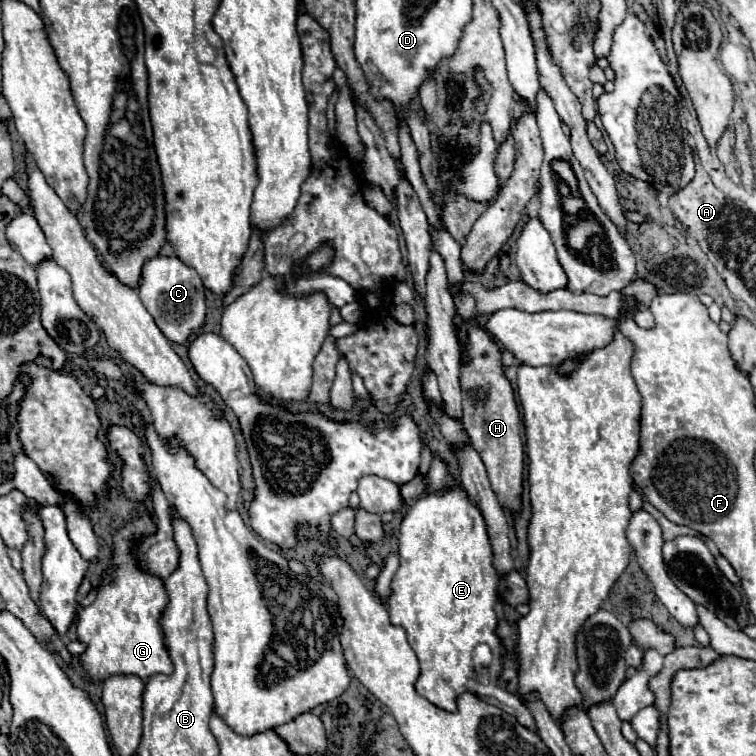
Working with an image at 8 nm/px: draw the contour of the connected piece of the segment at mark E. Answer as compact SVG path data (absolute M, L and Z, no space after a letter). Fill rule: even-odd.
M440 456L432 458L428 490L430 492L406 512L400 524L400 568L392 578L392 594L388 598L390 620L408 630L408 642L420 660L418 694L434 706L454 712L454 696L458 696L458 692L474 692L482 696L482 700L516 716L528 730L538 732L536 720L522 700L494 684L504 646L496 634L500 576L492 566L494 556L490 556L486 522ZM482 642L492 648L494 658L488 668L478 670L472 654Z

